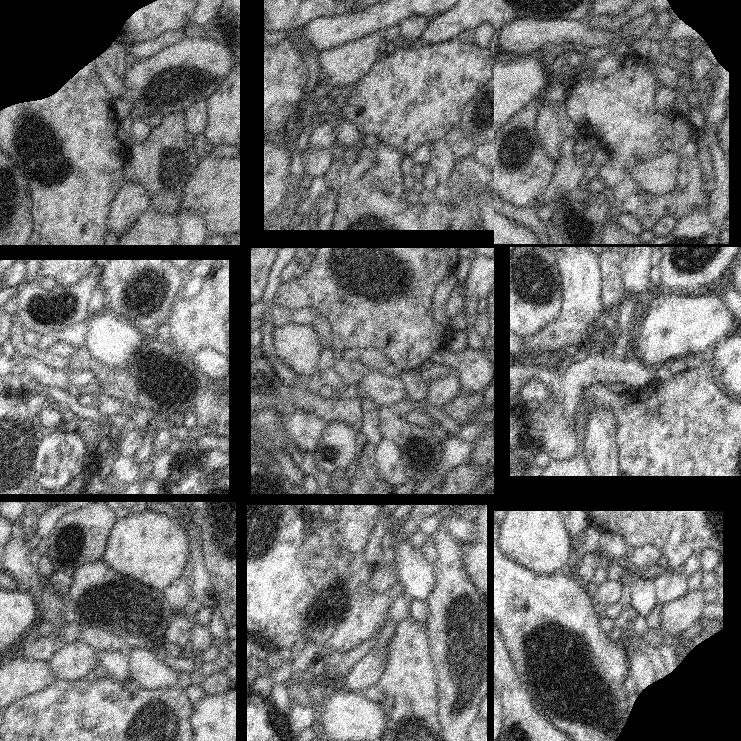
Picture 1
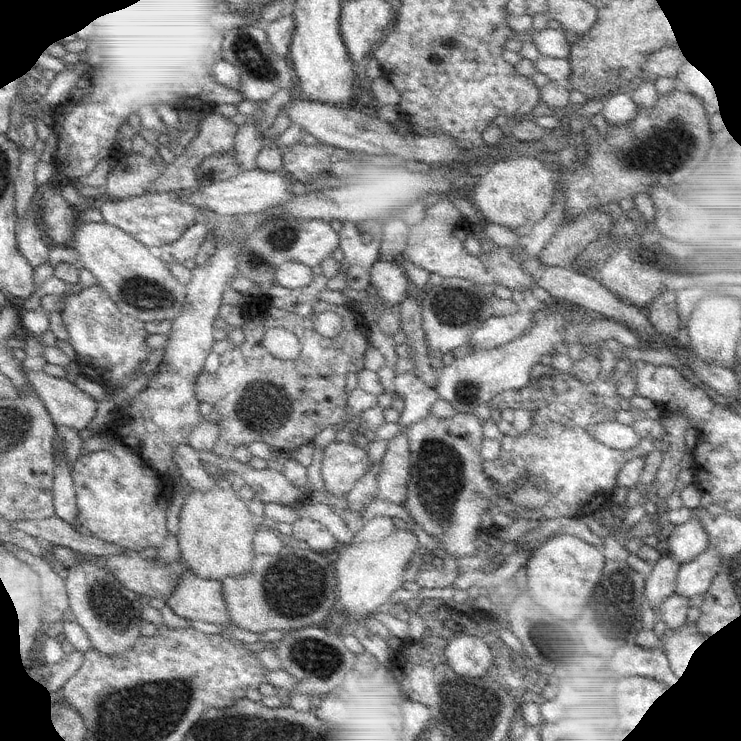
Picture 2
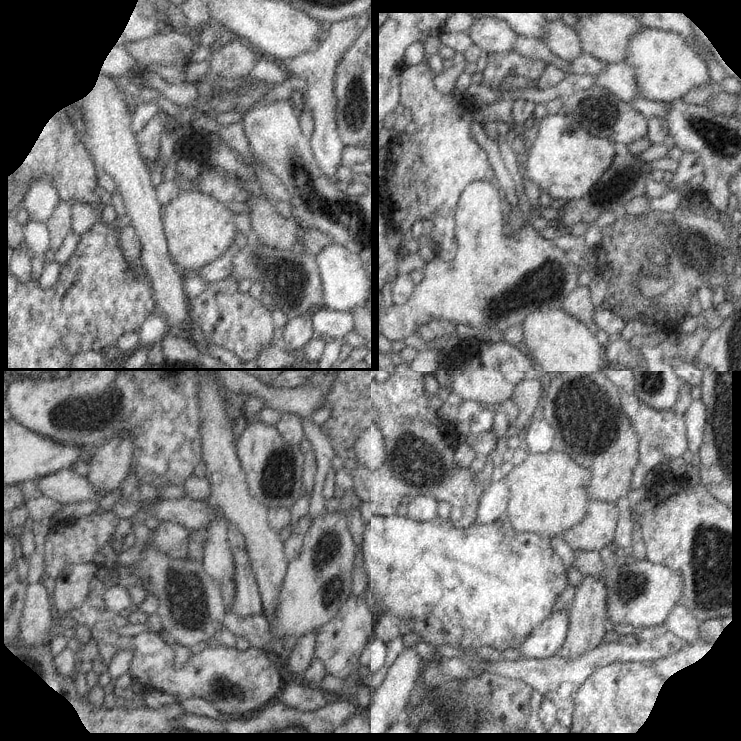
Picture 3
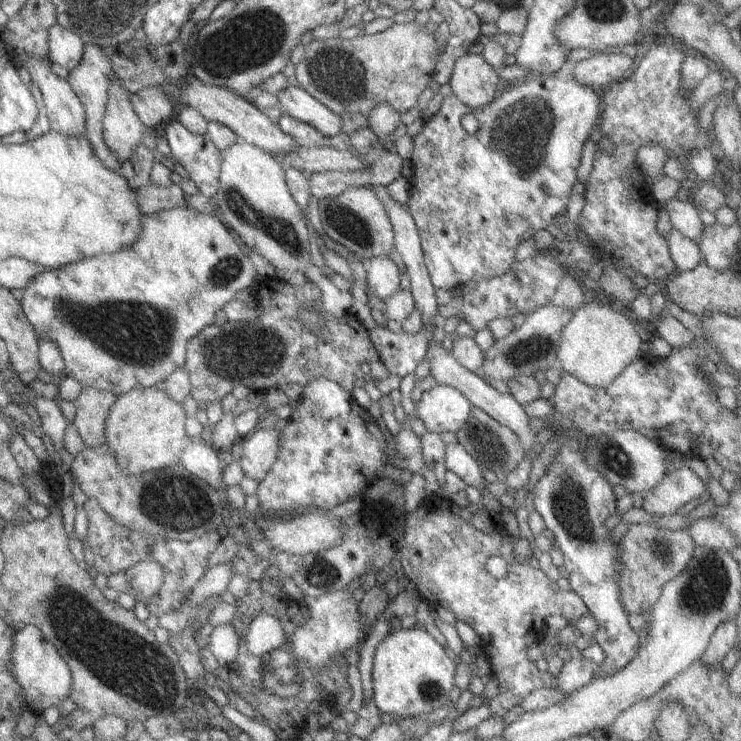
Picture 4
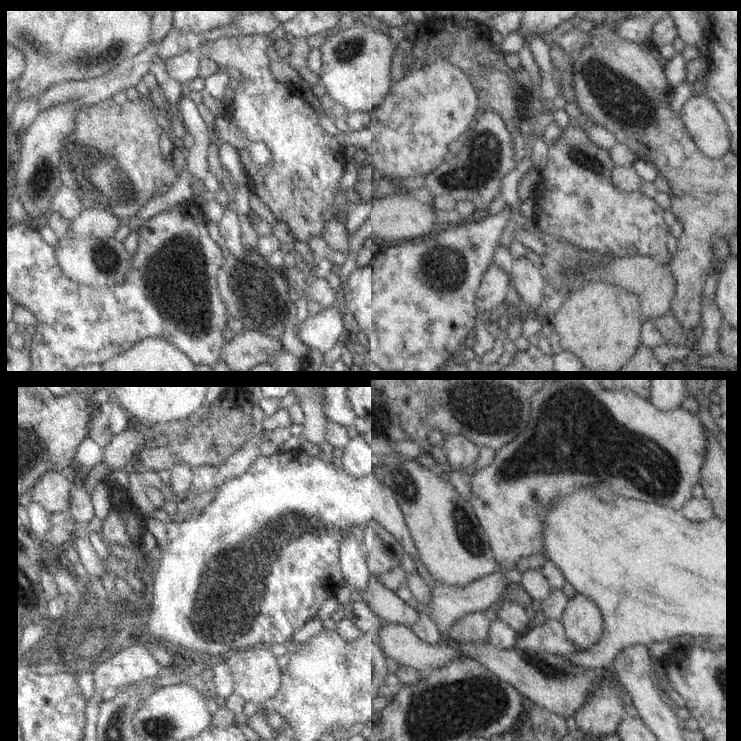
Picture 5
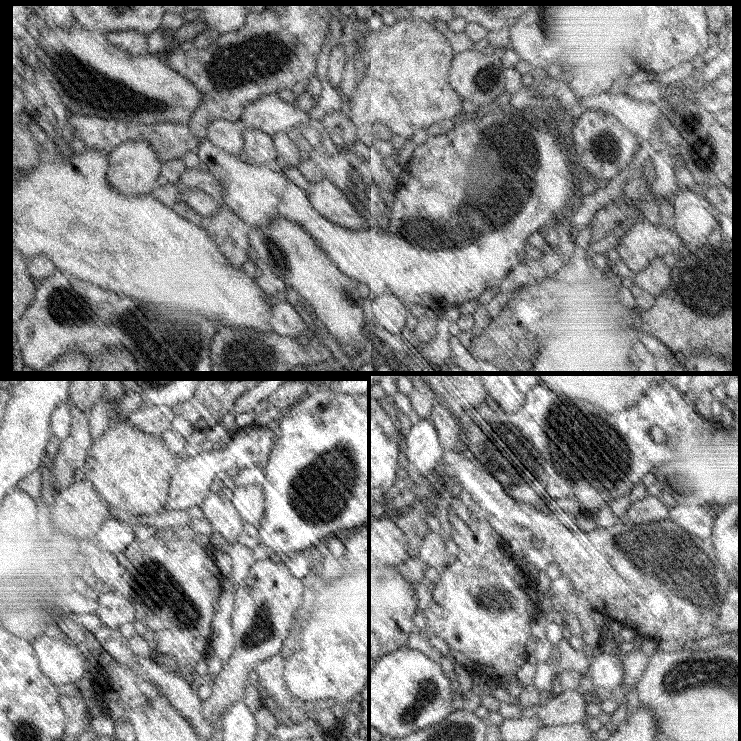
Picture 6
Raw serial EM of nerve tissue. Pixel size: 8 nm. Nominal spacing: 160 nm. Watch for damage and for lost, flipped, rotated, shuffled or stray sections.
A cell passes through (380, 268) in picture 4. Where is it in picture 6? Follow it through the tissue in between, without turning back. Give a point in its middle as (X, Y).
(388, 313)

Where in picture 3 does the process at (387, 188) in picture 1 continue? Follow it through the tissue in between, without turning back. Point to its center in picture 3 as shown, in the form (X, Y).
(420, 452)

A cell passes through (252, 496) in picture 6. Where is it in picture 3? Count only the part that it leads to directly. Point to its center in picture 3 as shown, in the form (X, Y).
(486, 386)

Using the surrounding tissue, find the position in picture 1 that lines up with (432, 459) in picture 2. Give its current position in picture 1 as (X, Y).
(283, 427)

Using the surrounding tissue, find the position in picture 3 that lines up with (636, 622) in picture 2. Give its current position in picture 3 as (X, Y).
(606, 97)

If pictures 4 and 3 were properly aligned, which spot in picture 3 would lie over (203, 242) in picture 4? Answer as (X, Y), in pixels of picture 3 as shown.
(383, 572)

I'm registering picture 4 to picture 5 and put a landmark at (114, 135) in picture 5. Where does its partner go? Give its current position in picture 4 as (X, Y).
(653, 594)

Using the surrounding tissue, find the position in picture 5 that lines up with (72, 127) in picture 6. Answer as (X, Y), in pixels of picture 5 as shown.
(643, 653)

